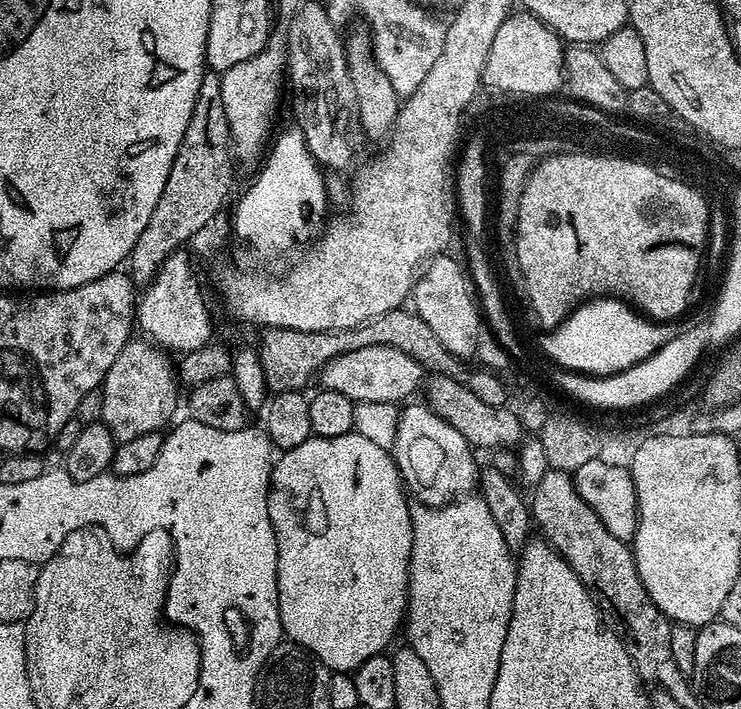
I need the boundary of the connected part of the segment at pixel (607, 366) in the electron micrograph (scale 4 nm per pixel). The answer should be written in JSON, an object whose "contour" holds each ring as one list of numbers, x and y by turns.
{"contour":[[597,297,585,301,580,312,573,312,557,326,555,332,545,337,548,353,563,369,585,373,589,376,610,375,624,372,640,361,653,356,666,342,672,341,680,331,674,322,649,320,630,304,615,297]]}

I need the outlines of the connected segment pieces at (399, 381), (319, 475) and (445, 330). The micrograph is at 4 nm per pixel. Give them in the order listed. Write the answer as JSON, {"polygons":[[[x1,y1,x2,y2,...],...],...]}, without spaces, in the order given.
{"polygons":[[[362,346,362,350,338,354,338,358,334,358,320,369,318,380,323,387,338,390,338,394,346,394,346,398,350,398,356,404,386,402,399,405,415,397,412,395,419,388,421,391,426,380,426,369,410,354,404,354,394,346]],[[351,431,342,434,338,438,322,438,321,436,312,436,306,442,302,442,302,446,294,446,293,448,281,451,278,459,272,465,272,486,268,490,268,509,270,510,270,522,274,526,274,534,278,542,278,570,276,571,276,585,278,586,278,606,280,607,280,621,284,627,284,636,301,644,307,652,312,652,328,667,332,672,351,673,358,666,362,666,362,662,366,662,366,658,374,658,381,655,385,651,384,648,396,636,396,631,401,631,402,625,406,620,408,611,408,571,410,570,410,558,412,557,412,543,414,542,414,534,412,533,412,519,410,518,410,499,406,493,406,483,404,477,400,475,399,467,393,459,393,453,389,449,370,442,370,438,363,436,361,432]],[[441,254,430,260,421,271,410,297,416,315,434,330,438,342,446,346,454,355,461,358,472,356,480,344,480,324,482,326,482,309,478,303,474,285,466,271,465,265,451,260,448,254]]]}

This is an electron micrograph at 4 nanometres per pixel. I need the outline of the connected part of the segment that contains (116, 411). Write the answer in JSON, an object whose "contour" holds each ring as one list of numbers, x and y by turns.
{"contour":[[142,338,129,340,119,351,100,387,103,396,101,421,118,442,159,432,173,418,180,384,175,365,169,359,167,351]]}

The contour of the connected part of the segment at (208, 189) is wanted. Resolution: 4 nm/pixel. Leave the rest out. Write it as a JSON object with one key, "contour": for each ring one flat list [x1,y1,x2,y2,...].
{"contour":[[208,70,202,78,202,86,198,86,190,126,186,126,182,146,178,146,178,154,174,154,174,166,170,166,170,178,166,178,162,198,158,198,150,222,146,222,142,234,138,234,138,242,134,242,134,250,126,261,133,284,148,285,158,274,162,262,166,262,170,254,181,251,198,229,222,211,232,188,232,162,233,144,222,102,222,82,217,73]]}

